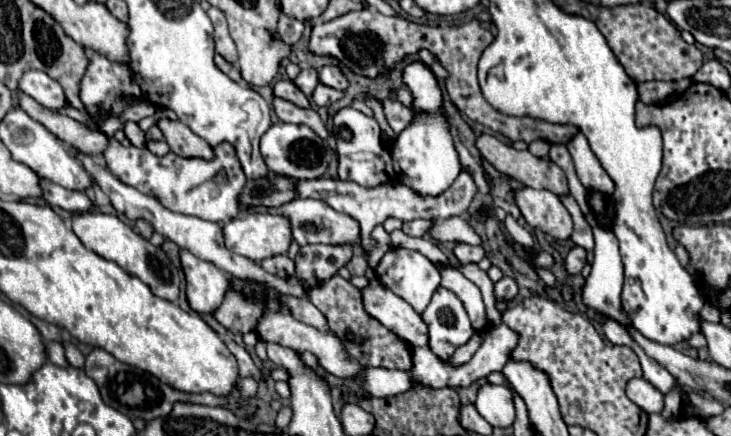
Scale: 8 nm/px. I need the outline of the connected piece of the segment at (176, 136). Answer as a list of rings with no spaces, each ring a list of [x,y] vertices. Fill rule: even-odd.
[[[160,120],[158,126],[164,132],[164,138],[170,146],[172,152],[176,152],[178,156],[184,158],[202,158],[202,160],[212,160],[212,148],[210,144],[196,136],[186,124],[182,124],[180,120],[172,122],[172,120]]]

